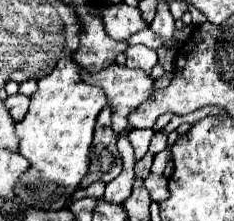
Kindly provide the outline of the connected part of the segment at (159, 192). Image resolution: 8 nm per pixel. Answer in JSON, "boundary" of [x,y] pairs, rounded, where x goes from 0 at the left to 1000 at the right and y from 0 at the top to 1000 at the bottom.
{"boundary":[[[645,783],[645,792],[620,810],[620,855],[637,864],[645,910],[662,910],[662,919],[705,910],[714,882],[722,882],[714,801],[705,801],[705,792],[654,792],[654,783]]]}

